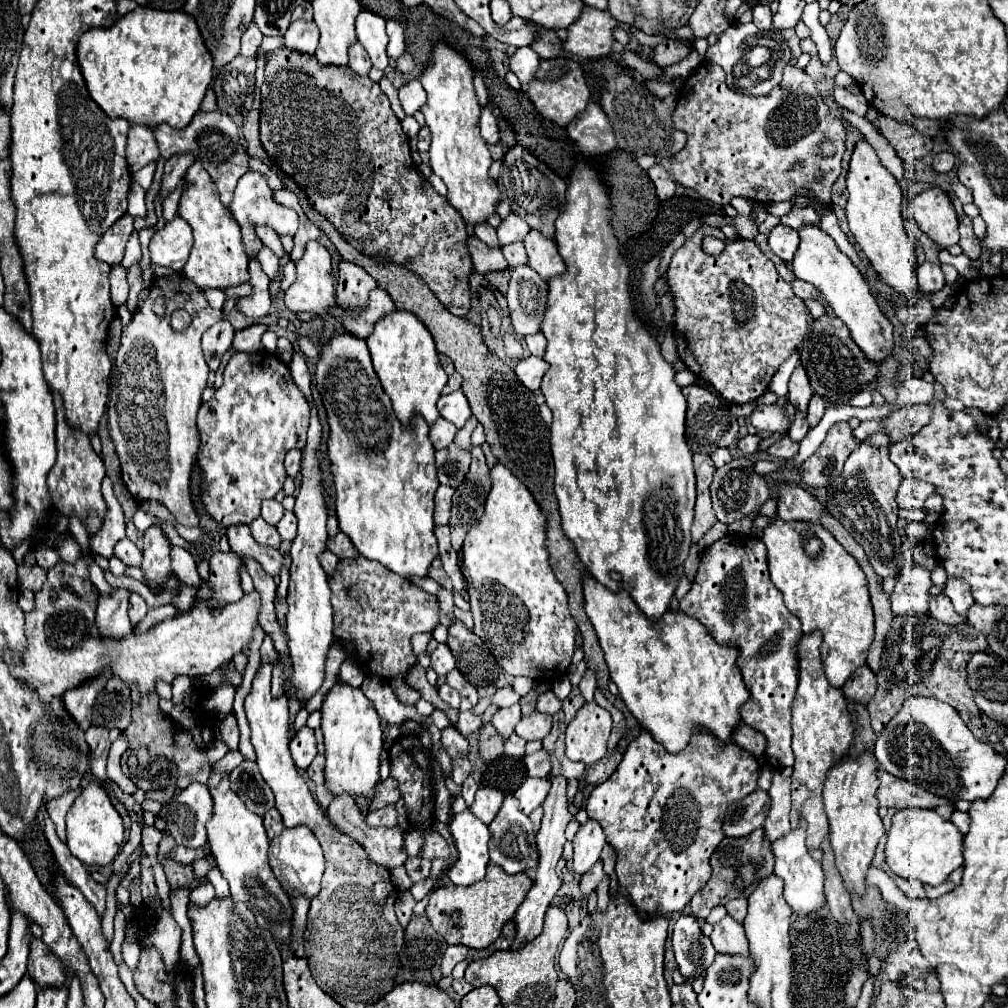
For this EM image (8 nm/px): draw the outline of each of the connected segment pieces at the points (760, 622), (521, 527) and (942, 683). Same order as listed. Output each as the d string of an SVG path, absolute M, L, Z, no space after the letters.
M725 535L717 543L709 545L703 555L691 585L691 591L679 603L681 611L703 623L705 629L717 639L719 645L739 649L737 667L743 673L745 685L751 693L751 699L741 709L741 719L745 725L761 731L767 737L767 761L773 769L793 767L795 755L791 749L791 701L795 697L795 689L799 685L799 653L795 653L799 639L803 637L799 619L795 619L785 603L783 595L777 591L773 581L769 579L767 567L767 549L759 537L753 535Z
M495 465L491 469L493 487L485 501L483 517L471 525L463 543L461 571L467 581L467 593L471 597L471 613L475 621L475 633L495 655L497 663L509 675L523 675L529 679L553 677L565 673L571 665L577 639L577 623L569 613L567 591L557 581L547 553L547 517L537 505L535 497L527 493L527 487L505 467Z
M923 615L895 617L891 635L883 651L883 667L877 673L879 687L875 697L867 705L873 731L883 731L883 727L891 721L891 717L895 717L895 713L899 713L909 697L935 697L955 707L973 735L983 739L987 731L979 717L979 707L971 697L971 687L967 685L967 661L971 659L971 653L977 651L987 651L987 639L967 623L949 627L937 623L933 617Z

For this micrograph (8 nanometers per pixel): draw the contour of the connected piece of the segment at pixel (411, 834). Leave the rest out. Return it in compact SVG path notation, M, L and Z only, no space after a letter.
M413 827L405 833L405 851L409 857L417 855L419 849L423 845L423 839L421 839L421 827Z

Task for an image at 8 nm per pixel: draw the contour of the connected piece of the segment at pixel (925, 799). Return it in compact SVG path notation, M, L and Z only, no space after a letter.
M879 769L879 789L877 789L877 799L879 807L893 807L893 809L905 809L905 807L925 807L925 809L935 809L939 805L955 805L953 799L943 799L939 795L933 795L911 781L899 779L889 775L887 771Z

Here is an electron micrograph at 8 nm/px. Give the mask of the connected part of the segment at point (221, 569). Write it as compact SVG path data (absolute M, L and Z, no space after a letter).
M221 549L213 551L209 557L211 563L211 573L209 573L209 583L215 591L211 603L229 603L229 601L239 601L243 597L243 589L239 585L239 567L241 559L235 557L231 551L223 553Z

